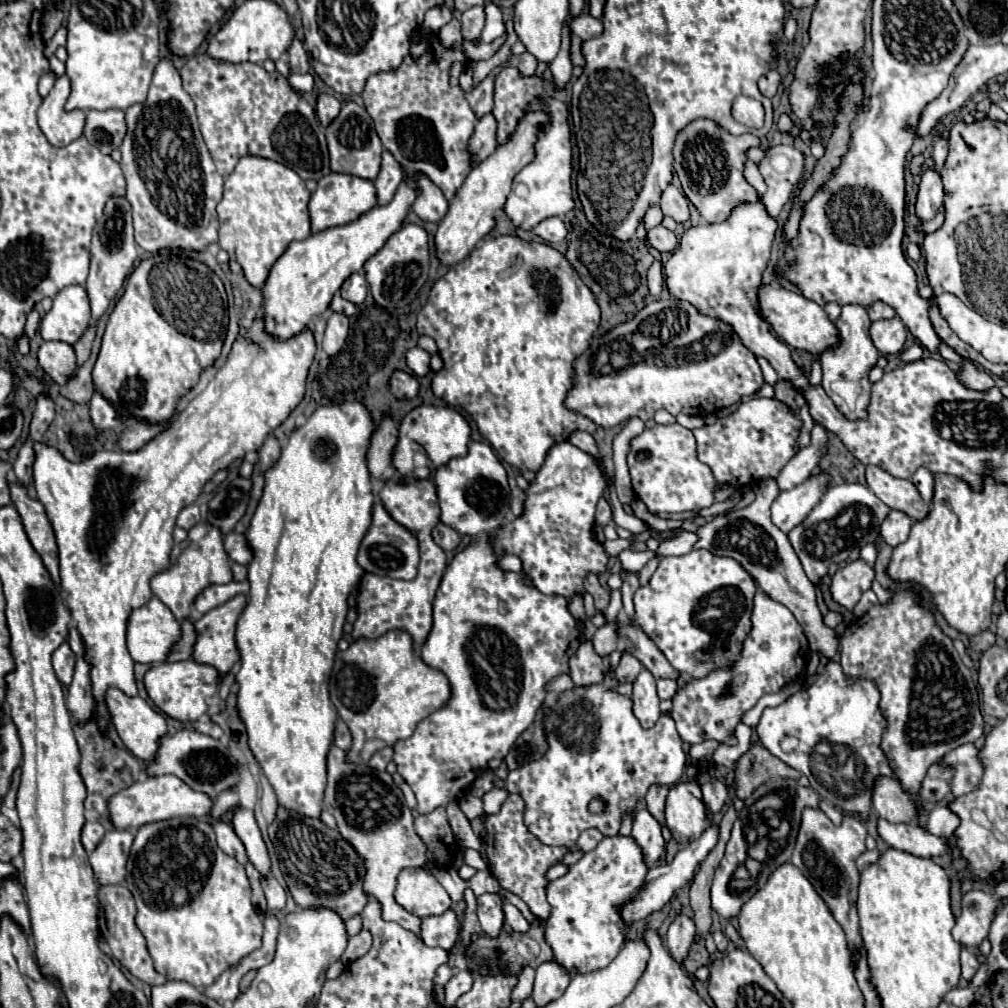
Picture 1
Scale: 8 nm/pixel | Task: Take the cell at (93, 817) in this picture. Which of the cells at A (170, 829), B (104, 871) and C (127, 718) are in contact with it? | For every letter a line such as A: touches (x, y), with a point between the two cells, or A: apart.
A: apart
B: touches (99, 842)
C: apart

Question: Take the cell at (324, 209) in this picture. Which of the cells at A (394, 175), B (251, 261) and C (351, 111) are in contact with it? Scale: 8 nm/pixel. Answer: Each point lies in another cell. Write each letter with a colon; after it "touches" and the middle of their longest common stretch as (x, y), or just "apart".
A: touches (375, 191)
B: touches (309, 213)
C: touches (353, 174)

